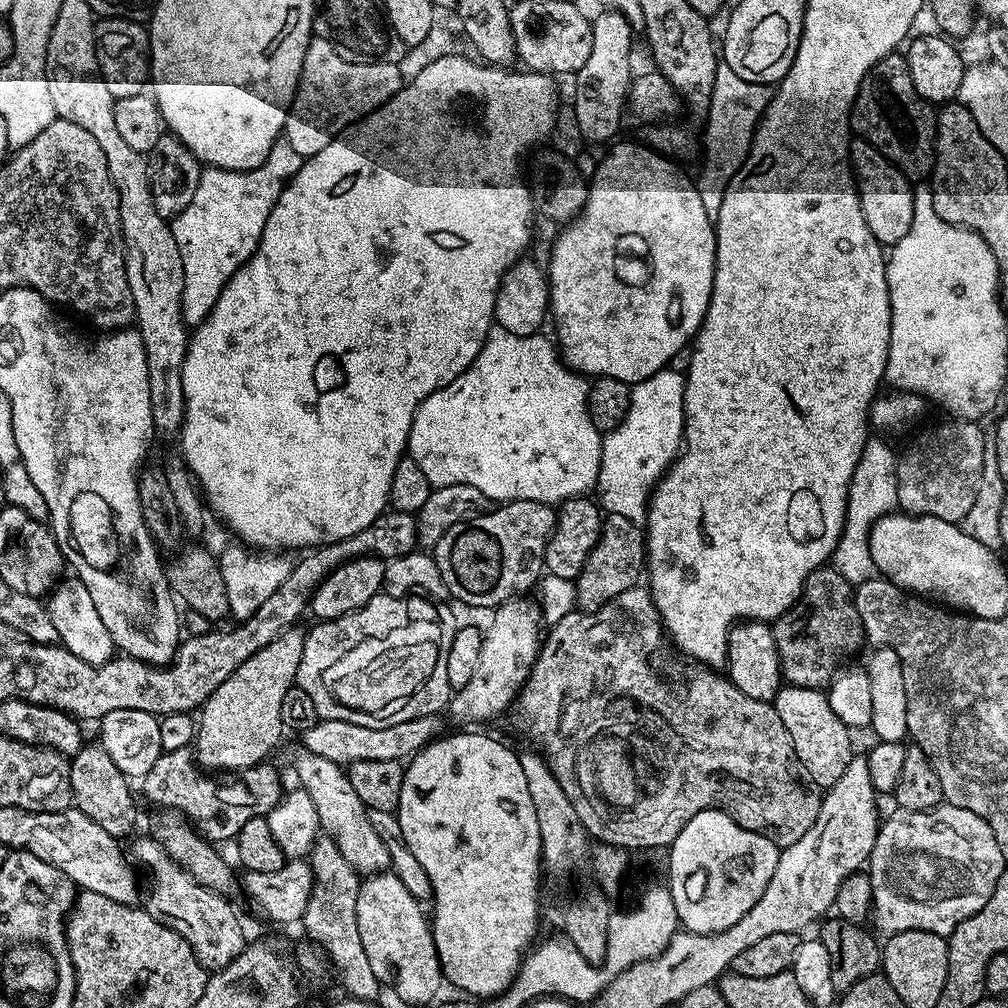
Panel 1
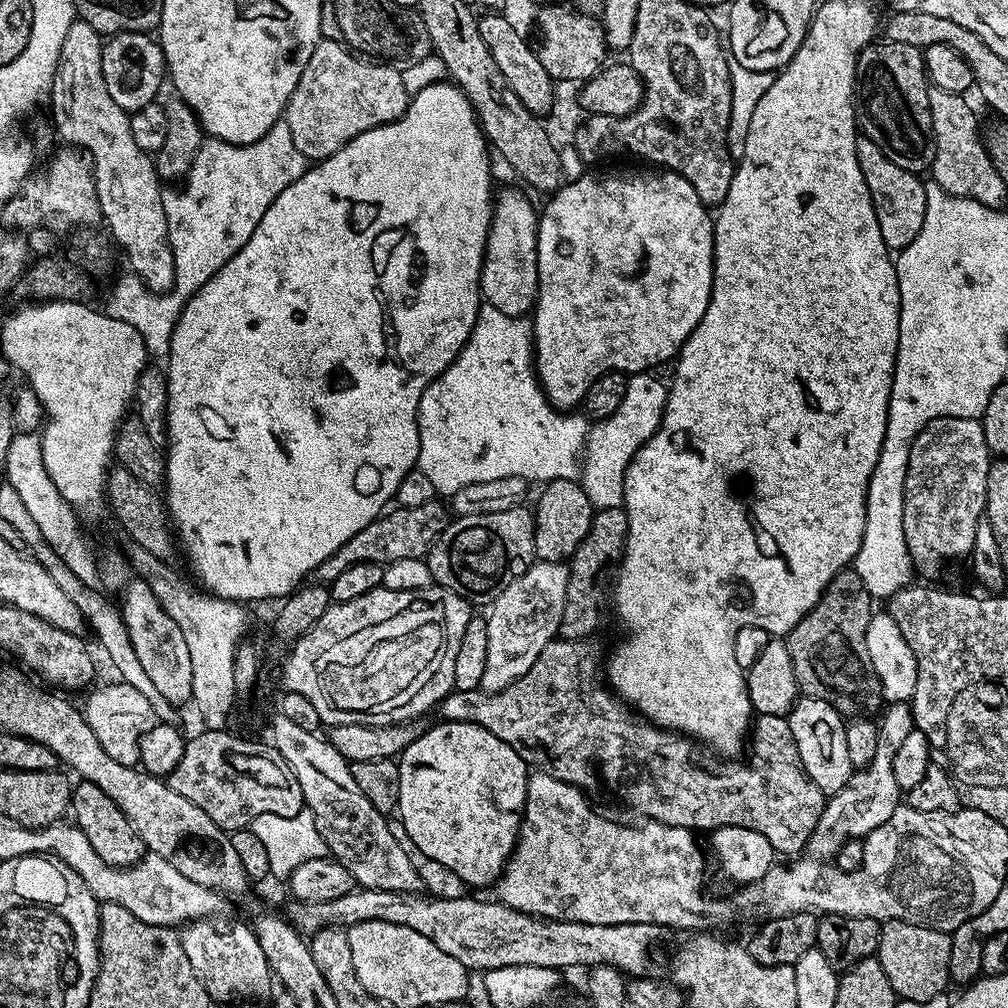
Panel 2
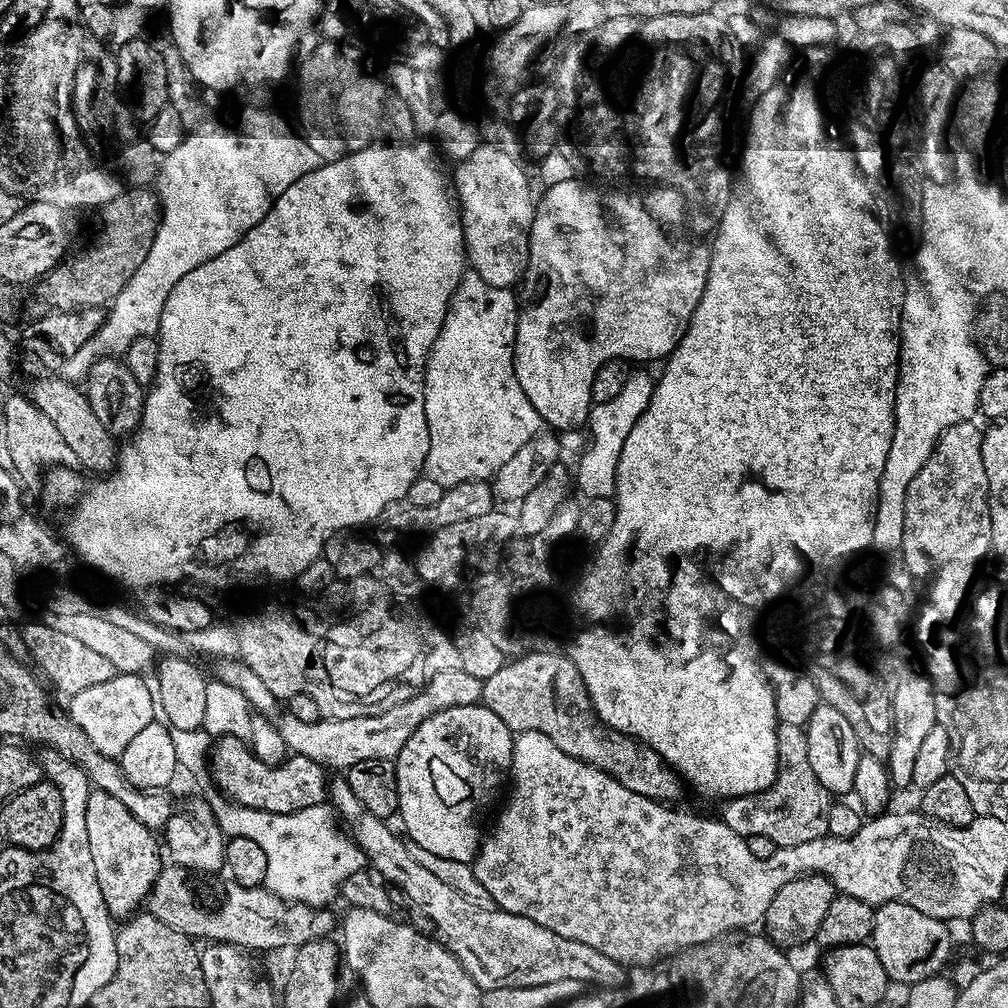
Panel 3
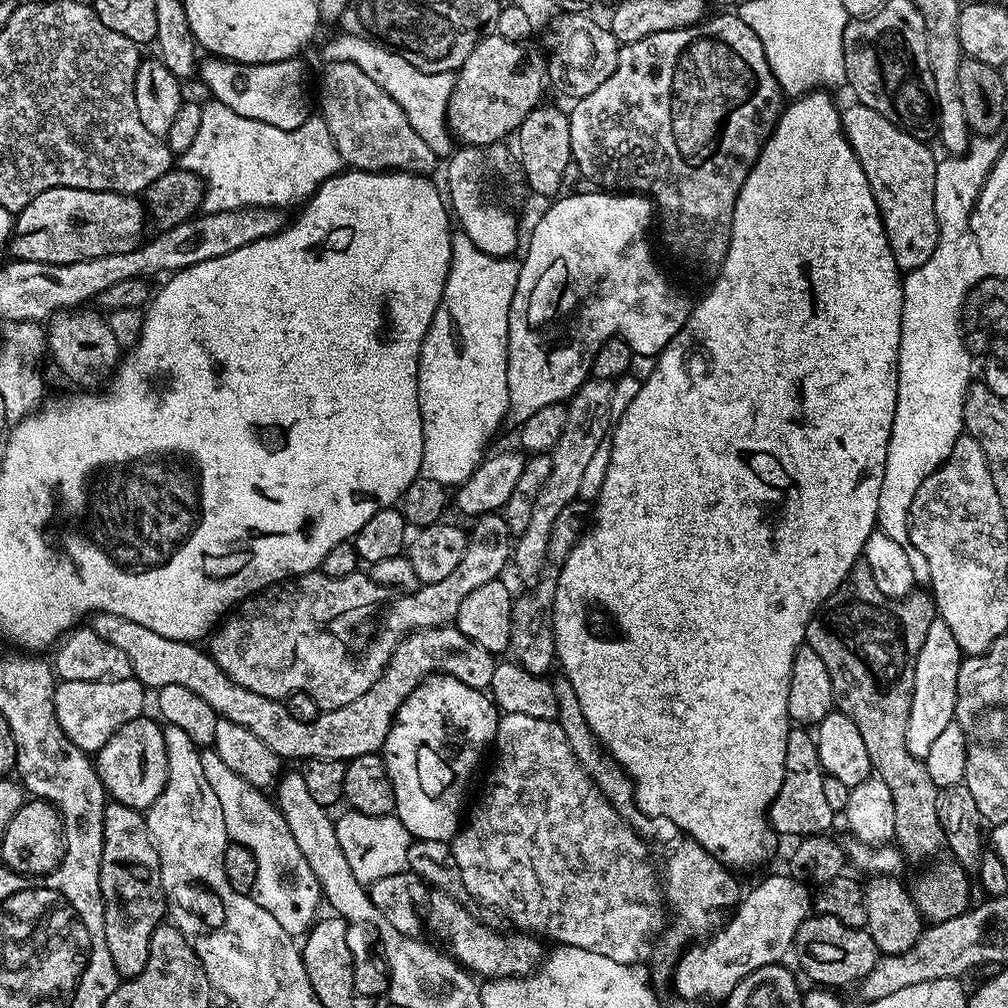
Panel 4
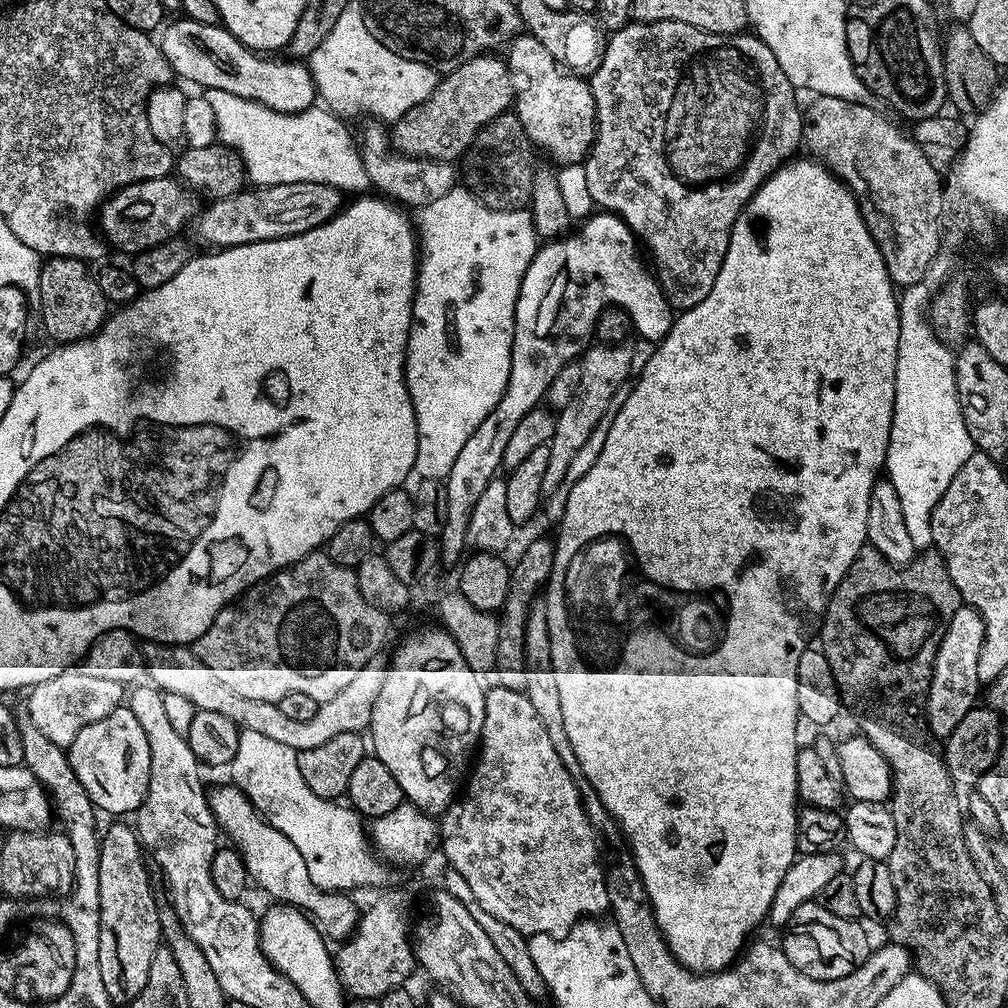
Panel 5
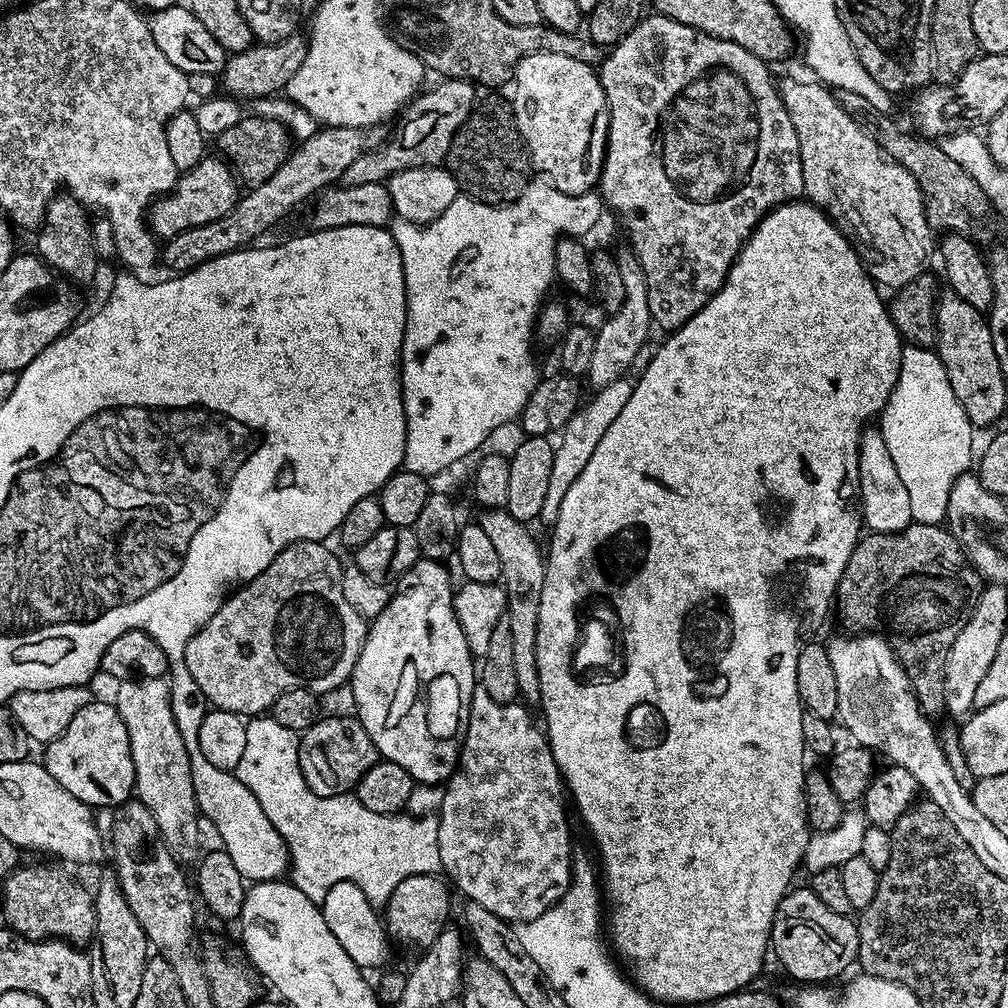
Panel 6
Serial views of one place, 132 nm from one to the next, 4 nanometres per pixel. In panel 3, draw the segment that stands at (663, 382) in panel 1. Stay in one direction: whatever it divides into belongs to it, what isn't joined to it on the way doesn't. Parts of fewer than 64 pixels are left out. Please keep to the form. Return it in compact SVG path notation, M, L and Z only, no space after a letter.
M629 371L626 386L622 386L622 390L614 398L610 398L610 402L591 409L586 428L592 431L592 437L588 440L588 449L580 456L580 465L574 468L575 487L577 489L580 487L588 500L615 497L618 458L622 454L622 446L626 446L630 430L634 430L638 418L646 410L652 397L653 387L653 377L647 371Z

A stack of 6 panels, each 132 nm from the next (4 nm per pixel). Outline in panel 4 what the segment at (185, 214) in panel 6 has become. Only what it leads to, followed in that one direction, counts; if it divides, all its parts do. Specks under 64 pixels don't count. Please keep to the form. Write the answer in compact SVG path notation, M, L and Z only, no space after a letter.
M77 188L42 190L21 212L15 213L10 252L17 261L46 264L85 262L95 256L126 254L139 248L146 222L145 203L127 192L95 192Z

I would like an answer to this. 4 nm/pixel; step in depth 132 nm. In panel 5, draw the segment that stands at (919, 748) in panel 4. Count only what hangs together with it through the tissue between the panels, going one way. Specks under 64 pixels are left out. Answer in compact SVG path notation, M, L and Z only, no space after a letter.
M961 606L946 626L946 634L936 651L932 667L932 681L928 687L926 716L928 728L934 735L947 738L972 708L977 707L976 695L981 695L982 682L978 678L978 654L982 652L984 623L972 608Z

